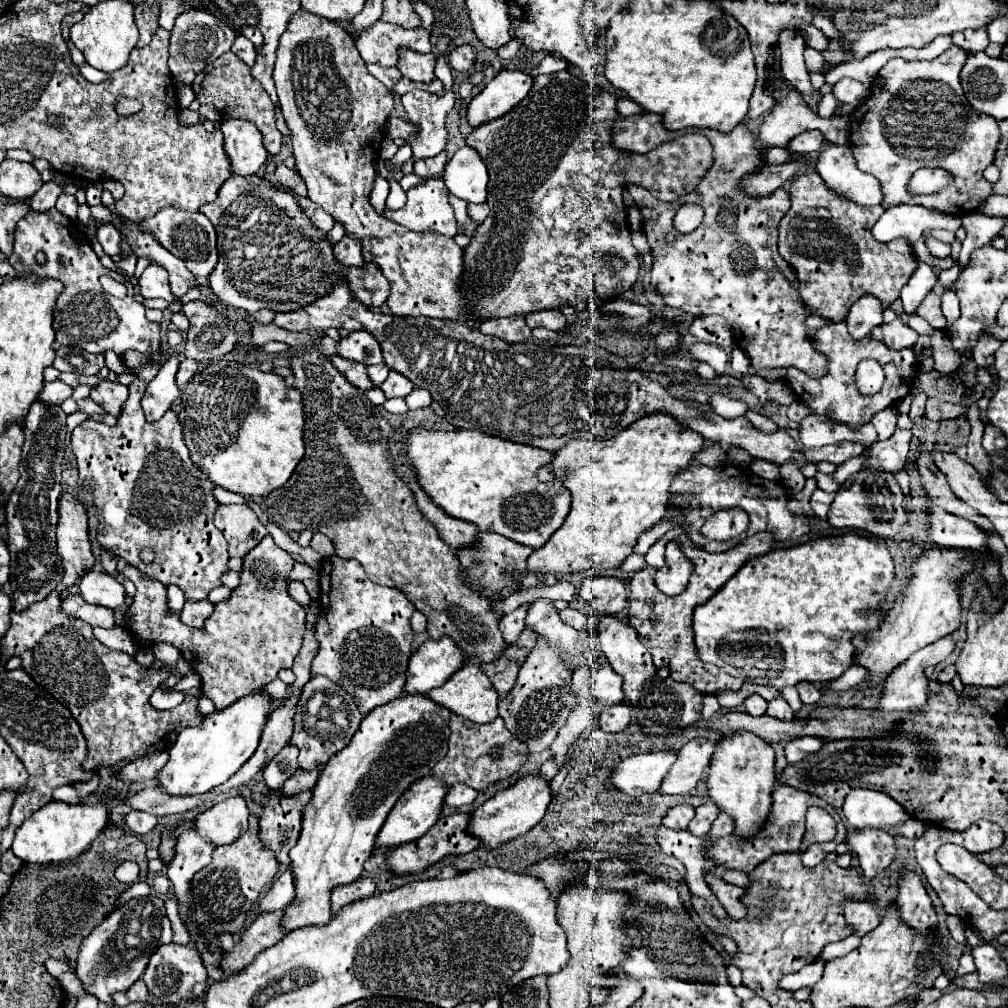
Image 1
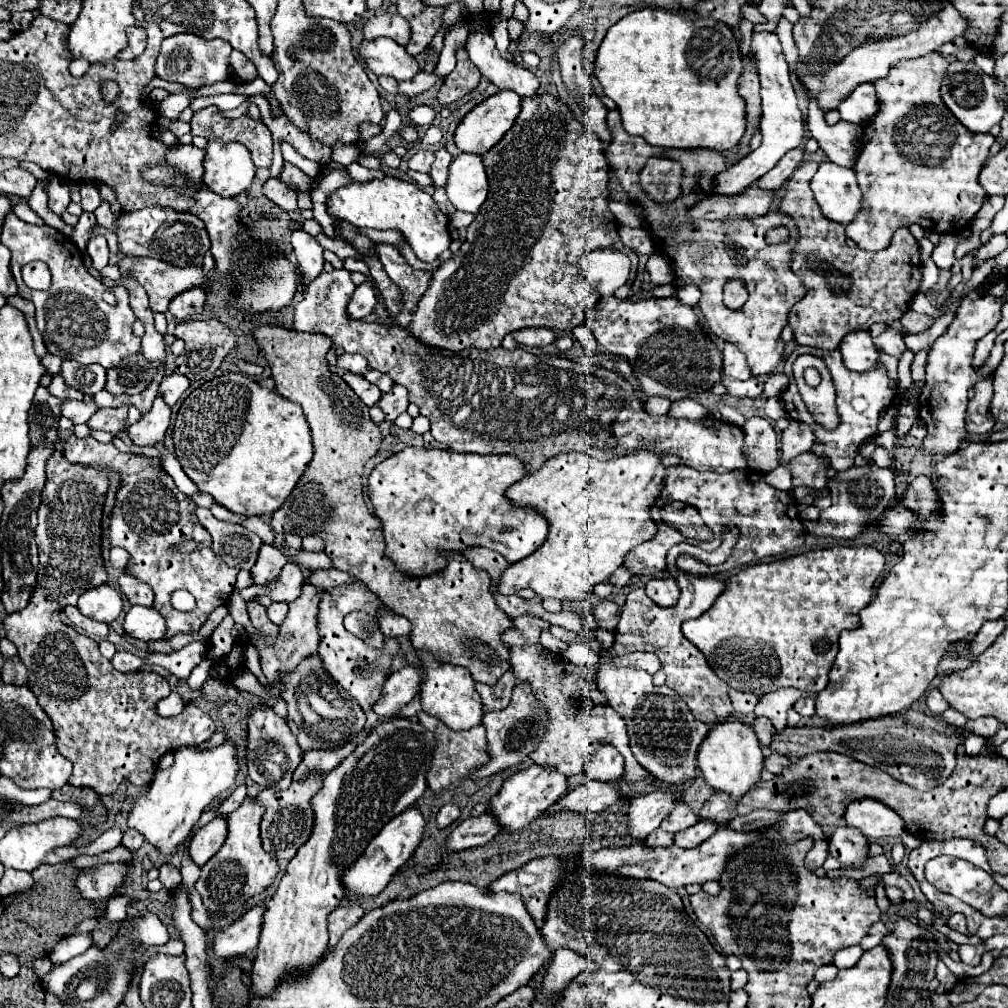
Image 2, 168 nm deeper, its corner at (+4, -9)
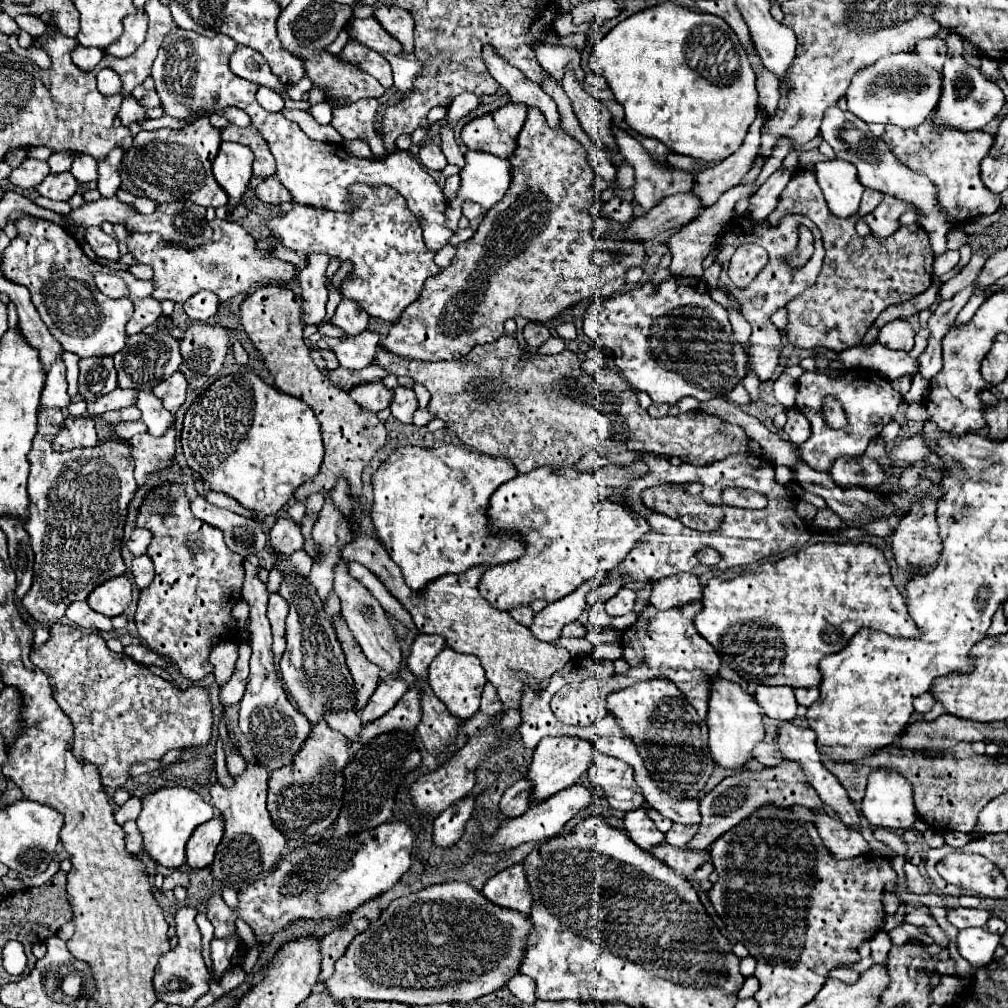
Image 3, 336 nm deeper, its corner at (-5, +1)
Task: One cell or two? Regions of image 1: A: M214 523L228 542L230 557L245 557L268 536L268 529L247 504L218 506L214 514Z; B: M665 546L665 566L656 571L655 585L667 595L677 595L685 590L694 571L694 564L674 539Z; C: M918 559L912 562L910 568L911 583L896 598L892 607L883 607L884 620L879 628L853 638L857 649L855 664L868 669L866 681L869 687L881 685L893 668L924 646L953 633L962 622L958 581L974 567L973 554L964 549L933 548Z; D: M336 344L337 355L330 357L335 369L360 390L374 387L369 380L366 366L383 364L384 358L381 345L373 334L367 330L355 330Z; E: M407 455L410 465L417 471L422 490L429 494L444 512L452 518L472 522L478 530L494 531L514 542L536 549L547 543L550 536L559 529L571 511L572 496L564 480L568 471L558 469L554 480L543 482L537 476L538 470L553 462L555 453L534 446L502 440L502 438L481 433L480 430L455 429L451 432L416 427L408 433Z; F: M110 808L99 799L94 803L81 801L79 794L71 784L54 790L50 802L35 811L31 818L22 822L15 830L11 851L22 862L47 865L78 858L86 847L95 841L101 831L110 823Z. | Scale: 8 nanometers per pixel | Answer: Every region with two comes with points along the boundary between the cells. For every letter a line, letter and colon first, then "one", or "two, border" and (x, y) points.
A: one
B: one
C: one
D: two, border (337, 355), (354, 361), (360, 361), (366, 365)
E: one
F: two, border (52, 799), (62, 799), (69, 803), (81, 801)

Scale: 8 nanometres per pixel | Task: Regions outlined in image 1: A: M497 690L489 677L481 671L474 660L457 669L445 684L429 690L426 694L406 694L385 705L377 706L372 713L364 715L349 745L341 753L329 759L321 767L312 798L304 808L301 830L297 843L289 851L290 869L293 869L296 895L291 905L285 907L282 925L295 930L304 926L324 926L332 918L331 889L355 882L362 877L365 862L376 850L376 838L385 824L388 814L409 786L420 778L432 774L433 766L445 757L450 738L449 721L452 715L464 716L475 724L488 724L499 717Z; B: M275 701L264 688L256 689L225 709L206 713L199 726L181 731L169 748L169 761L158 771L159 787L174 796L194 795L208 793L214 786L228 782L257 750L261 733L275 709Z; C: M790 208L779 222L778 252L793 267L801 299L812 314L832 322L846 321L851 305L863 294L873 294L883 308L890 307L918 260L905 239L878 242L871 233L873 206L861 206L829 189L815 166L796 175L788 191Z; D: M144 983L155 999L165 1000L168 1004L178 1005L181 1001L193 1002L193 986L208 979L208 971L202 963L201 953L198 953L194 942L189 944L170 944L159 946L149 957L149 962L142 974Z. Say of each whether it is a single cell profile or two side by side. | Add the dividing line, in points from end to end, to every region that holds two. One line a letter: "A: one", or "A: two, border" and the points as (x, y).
A: two, border (425, 695), (442, 706), (444, 705), (452, 714)
B: one
C: one
D: one

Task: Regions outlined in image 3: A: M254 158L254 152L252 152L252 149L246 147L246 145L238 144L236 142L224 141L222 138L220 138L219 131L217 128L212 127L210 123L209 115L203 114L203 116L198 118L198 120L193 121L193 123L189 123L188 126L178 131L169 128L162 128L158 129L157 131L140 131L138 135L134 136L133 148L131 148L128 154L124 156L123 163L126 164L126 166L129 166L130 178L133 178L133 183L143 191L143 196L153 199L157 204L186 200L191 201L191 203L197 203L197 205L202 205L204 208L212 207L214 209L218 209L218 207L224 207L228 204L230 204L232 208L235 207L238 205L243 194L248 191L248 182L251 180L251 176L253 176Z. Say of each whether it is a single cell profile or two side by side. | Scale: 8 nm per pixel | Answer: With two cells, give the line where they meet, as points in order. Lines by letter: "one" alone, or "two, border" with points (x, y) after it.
A: two, border (223, 140), (211, 162), (211, 173), (227, 194), (229, 203)

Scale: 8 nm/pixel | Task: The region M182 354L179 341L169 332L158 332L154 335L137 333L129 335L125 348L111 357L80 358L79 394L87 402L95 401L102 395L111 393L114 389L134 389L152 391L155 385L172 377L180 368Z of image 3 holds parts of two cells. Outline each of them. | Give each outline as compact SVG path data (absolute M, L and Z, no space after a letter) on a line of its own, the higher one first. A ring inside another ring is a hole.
M158 332L154 335L137 333L129 335L125 348L113 355L117 372L117 384L121 389L152 391L155 385L172 377L180 368L182 354L179 341L169 332Z
M113 356L80 358L78 366L79 394L85 401L95 401L118 388Z

